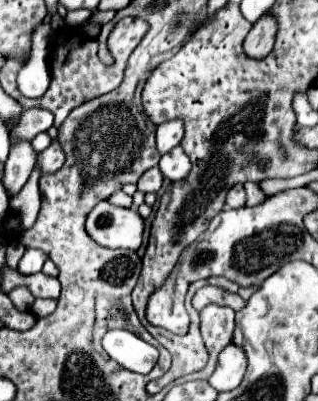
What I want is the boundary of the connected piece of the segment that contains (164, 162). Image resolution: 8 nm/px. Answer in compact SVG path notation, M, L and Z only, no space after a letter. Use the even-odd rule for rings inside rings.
M177 145L175 149L171 149L169 153L165 153L159 161L159 169L165 175L165 179L169 181L179 181L183 177L187 177L189 169L191 169L191 161L187 157L187 153L183 151L181 145Z

